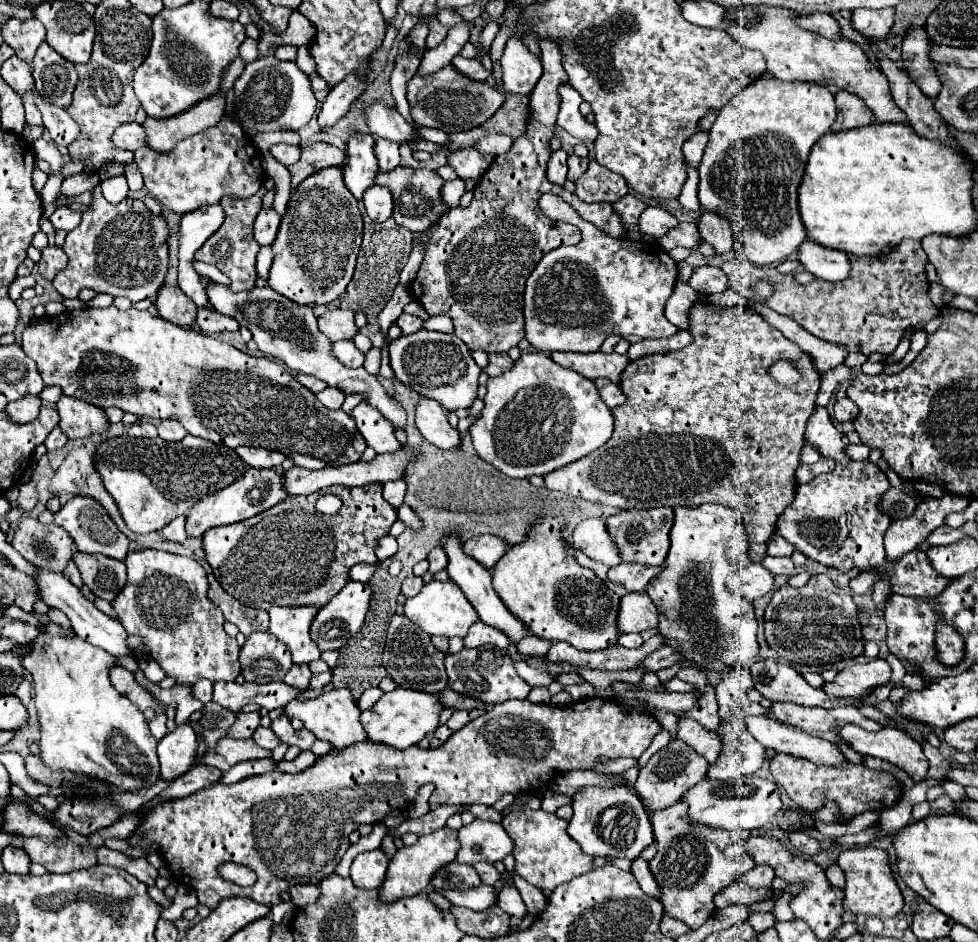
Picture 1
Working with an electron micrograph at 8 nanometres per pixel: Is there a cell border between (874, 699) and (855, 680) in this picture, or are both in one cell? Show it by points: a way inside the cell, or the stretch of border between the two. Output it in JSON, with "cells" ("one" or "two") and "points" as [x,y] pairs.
{"cells":"two","points":[[823,689],[828,696],[861,699],[869,695],[873,689],[884,686],[891,681]]}

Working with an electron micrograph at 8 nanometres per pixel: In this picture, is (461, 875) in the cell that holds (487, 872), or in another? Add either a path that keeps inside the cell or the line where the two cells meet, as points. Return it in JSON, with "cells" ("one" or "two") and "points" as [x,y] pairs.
{"cells":"two","points":[[473,865],[474,870],[476,870],[478,876],[480,877],[480,880],[483,883]]}

